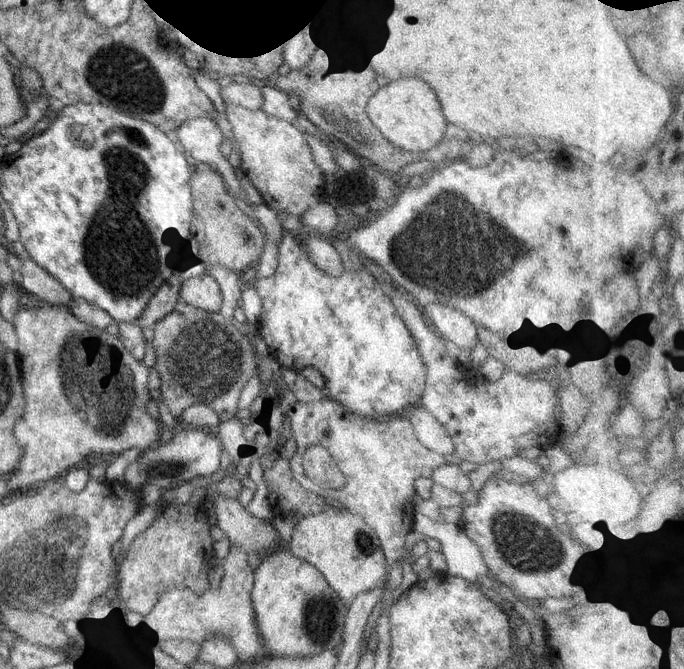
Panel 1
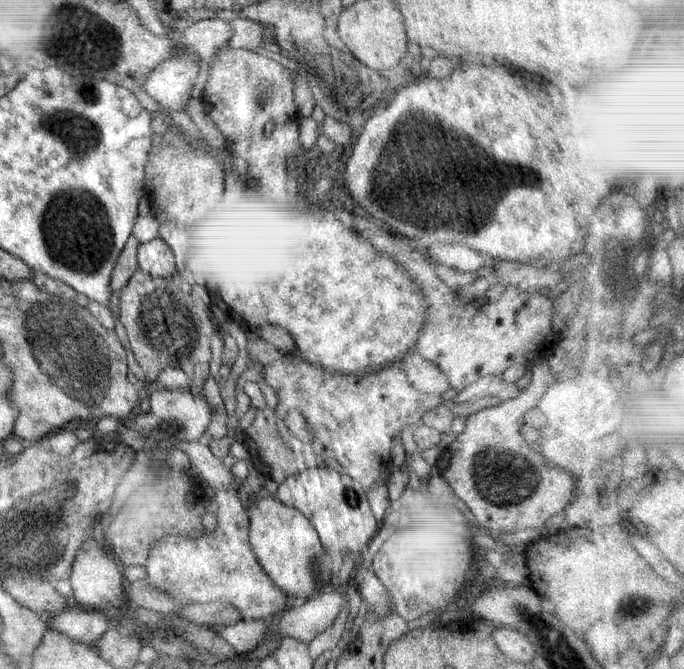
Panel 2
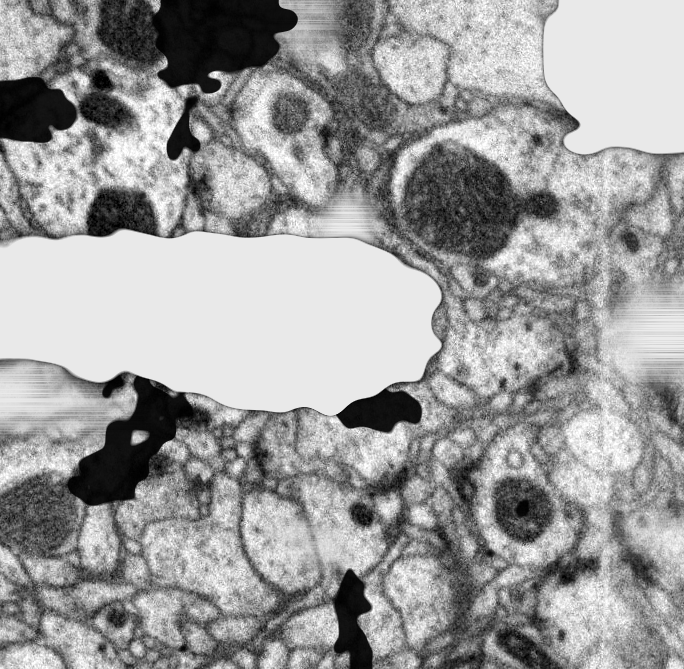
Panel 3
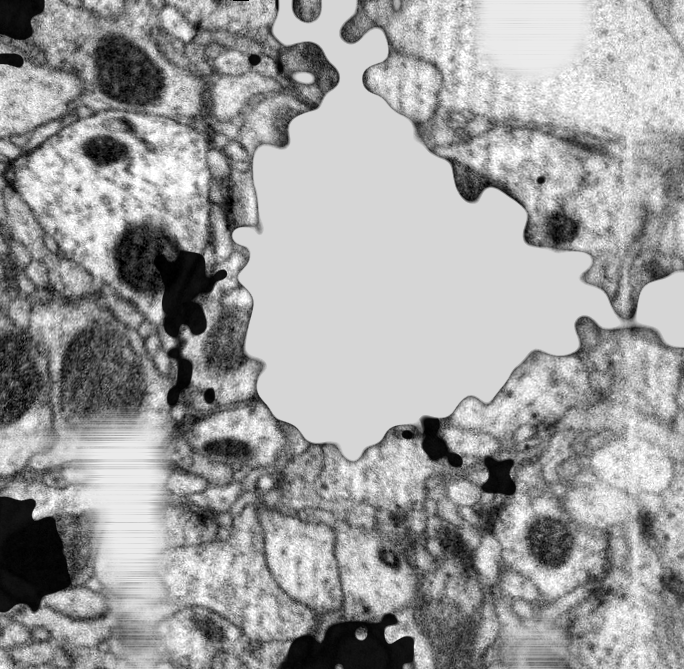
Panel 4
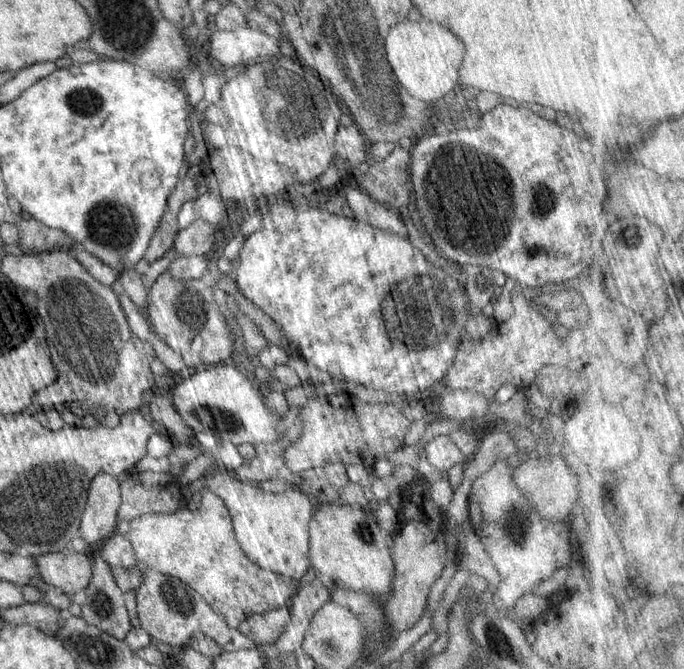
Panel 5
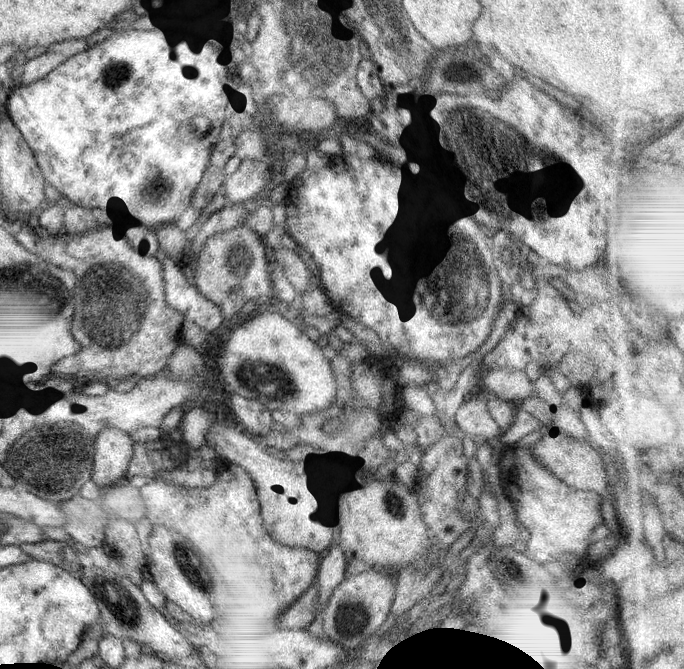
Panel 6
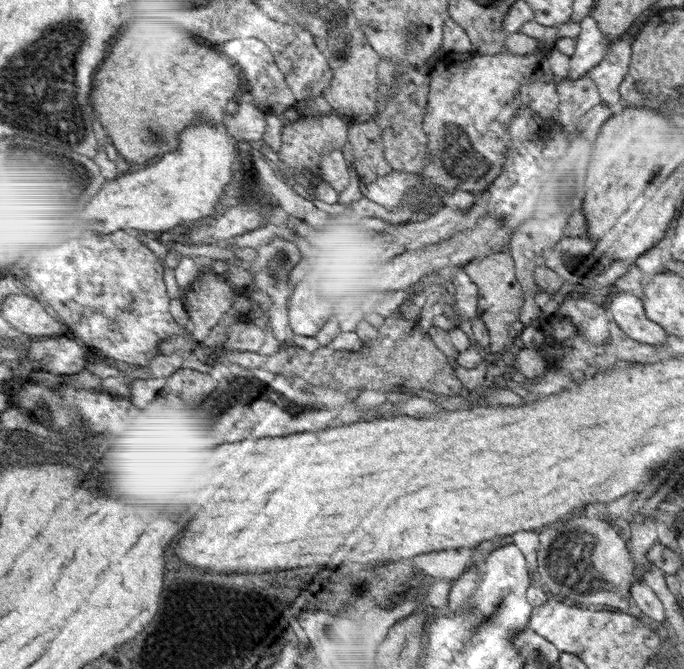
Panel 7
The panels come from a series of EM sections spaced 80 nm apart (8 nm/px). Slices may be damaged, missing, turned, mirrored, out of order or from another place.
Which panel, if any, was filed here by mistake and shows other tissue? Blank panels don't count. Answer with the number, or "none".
7

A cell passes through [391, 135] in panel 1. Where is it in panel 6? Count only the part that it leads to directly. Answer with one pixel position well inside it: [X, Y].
[439, 4]

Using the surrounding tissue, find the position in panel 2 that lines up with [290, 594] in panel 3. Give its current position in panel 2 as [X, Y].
[299, 588]

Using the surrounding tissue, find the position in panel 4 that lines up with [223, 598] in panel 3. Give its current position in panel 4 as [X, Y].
[255, 619]

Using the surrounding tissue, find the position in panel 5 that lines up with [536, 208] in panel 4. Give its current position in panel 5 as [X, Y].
[524, 185]

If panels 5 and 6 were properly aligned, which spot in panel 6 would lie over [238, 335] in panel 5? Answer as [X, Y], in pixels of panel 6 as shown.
[289, 281]

